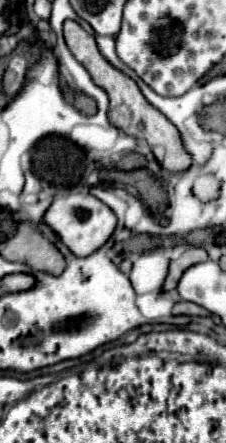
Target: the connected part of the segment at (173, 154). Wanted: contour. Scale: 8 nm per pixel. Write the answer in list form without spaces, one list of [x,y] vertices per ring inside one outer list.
[[[67,20],[63,24],[63,34],[65,34],[65,42],[67,42],[67,48],[71,50],[71,54],[85,66],[85,70],[89,72],[93,82],[107,92],[107,96],[109,96],[109,122],[115,128],[123,130],[125,134],[135,136],[139,140],[145,140],[165,170],[169,170],[169,172],[187,170],[191,166],[191,156],[185,154],[181,134],[177,134],[177,128],[159,110],[153,110],[153,106],[149,106],[149,102],[145,102],[145,98],[141,98],[137,84],[129,76],[125,76],[123,72],[115,70],[101,56],[97,44],[95,44],[95,38],[91,34],[87,34],[75,20]]]

